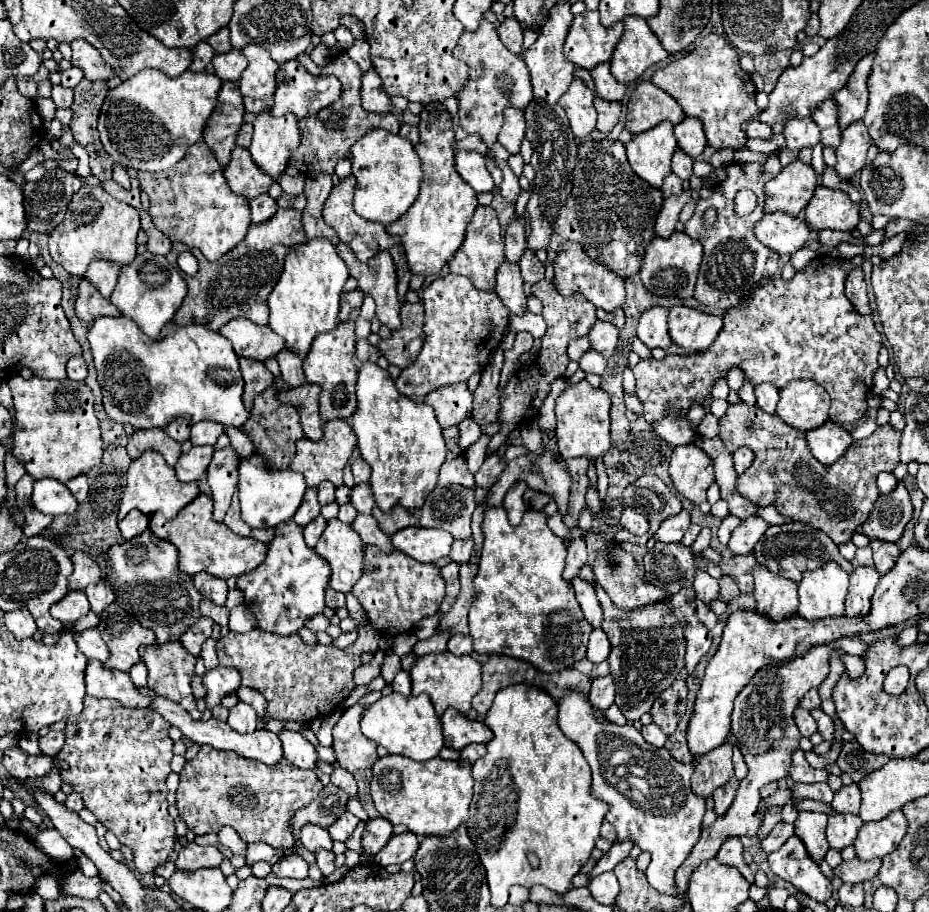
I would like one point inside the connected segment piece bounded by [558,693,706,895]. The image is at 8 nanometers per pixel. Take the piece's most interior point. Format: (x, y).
(629, 774)

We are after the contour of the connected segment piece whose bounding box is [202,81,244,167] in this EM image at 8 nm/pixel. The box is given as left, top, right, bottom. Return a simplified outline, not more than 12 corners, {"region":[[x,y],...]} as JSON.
{"region":[[236,81],[222,83],[202,141],[218,163],[230,163],[244,123]]}

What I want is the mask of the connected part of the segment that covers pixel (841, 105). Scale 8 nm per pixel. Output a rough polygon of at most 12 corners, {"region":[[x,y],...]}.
{"region":[[872,53],[860,59],[848,83],[834,91],[840,129],[860,121],[868,105]]}

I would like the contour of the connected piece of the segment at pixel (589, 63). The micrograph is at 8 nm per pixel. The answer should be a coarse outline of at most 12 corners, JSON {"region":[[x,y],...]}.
{"region":[[598,11],[576,15],[564,55],[592,71],[608,63],[624,25],[602,27]]}

